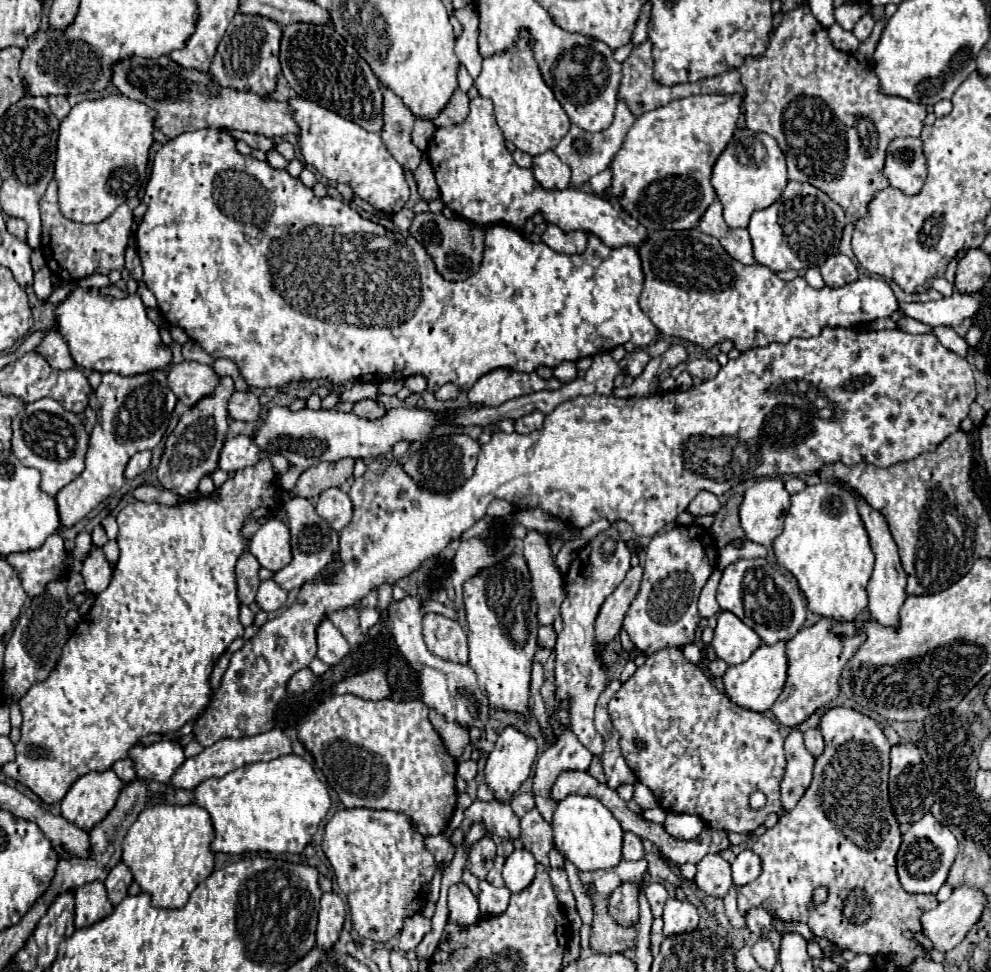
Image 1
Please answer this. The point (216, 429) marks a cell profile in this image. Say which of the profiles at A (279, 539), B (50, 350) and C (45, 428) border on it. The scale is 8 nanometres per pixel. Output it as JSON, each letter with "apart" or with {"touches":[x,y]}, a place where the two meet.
{"A":"apart","B":"apart","C":"apart"}

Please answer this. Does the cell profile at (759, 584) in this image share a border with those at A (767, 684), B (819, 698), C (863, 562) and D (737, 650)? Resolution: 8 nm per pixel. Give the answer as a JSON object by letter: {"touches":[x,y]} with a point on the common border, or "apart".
{"A":{"touches":[774,643]},"B":{"touches":[794,635]},"C":{"touches":[802,596]},"D":{"touches":[744,623]}}

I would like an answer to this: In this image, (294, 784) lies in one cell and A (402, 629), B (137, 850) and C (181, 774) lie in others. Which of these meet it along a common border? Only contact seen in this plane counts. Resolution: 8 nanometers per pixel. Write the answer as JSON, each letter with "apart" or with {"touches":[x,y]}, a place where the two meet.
{"A":"apart","B":{"touches":[211,823]},"C":{"touches":[241,766]}}

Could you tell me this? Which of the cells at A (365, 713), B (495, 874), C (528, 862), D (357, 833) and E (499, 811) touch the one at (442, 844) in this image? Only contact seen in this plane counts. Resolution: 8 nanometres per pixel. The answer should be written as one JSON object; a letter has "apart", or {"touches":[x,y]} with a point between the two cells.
{"A":{"touches":[432,834]},"B":"apart","C":"apart","D":{"touches":[429,851]},"E":{"touches":[451,843]}}

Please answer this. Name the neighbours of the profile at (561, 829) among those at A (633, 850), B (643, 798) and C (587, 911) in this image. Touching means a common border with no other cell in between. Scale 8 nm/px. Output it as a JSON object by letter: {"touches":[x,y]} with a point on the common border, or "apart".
{"A":{"touches":[622,845]},"B":"apart","C":{"touches":[572,864]}}

